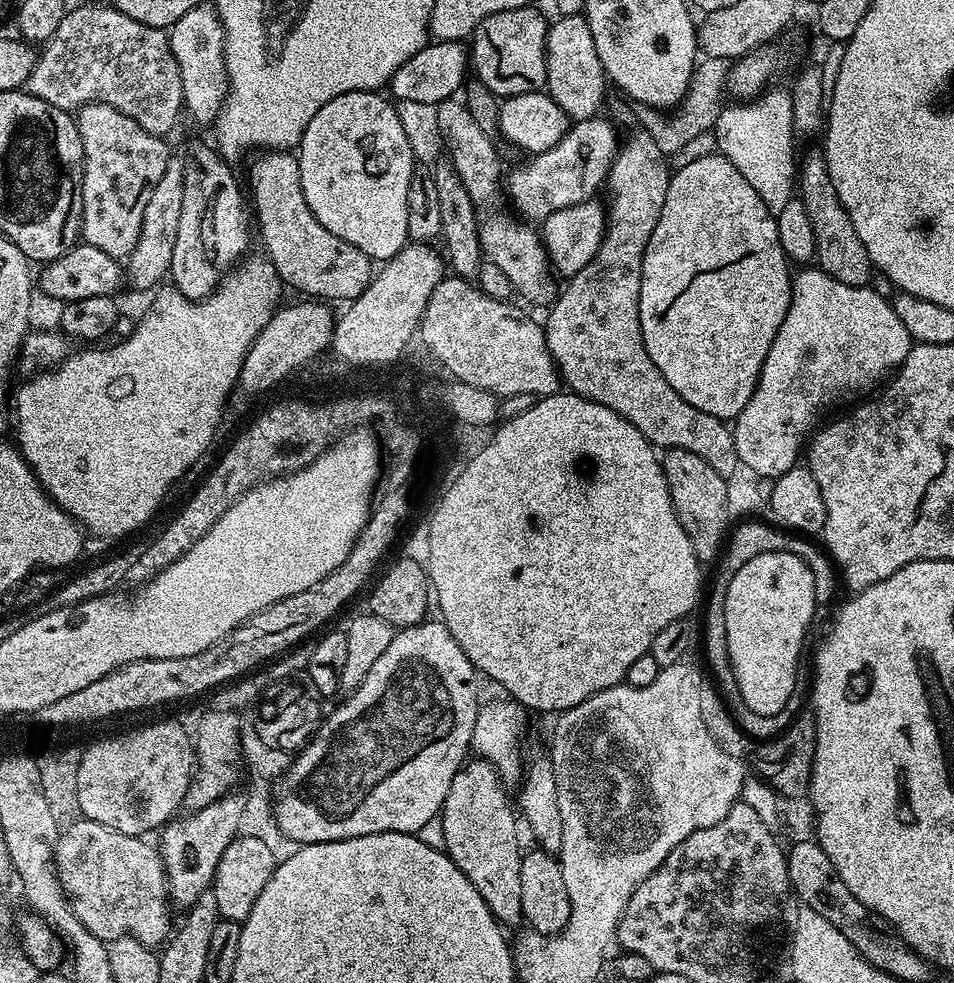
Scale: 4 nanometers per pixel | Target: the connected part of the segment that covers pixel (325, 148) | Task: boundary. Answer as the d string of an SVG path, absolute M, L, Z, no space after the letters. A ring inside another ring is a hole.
M379 91L347 92L326 102L326 106L310 118L310 126L306 126L298 145L302 190L314 218L318 218L330 234L350 242L350 246L358 246L358 250L372 262L393 260L409 243L406 192L410 190L414 171L414 157L397 109L388 105L380 95Z

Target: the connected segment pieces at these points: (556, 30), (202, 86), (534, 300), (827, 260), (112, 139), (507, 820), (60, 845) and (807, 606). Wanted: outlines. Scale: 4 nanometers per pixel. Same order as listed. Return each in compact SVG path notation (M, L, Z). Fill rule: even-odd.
M583 15L560 16L548 25L548 41L544 51L546 58L546 91L558 102L558 106L573 121L591 120L597 115L600 103L604 100L604 84L606 77L602 62L598 62L598 50L594 50L594 34L590 34L590 26Z
M201 2L194 10L182 14L168 32L170 50L182 78L183 111L200 124L211 125L226 95L228 71L224 61L224 27L215 8Z
M451 98L444 100L436 105L438 114L438 130L443 147L446 149L447 159L450 161L453 170L458 174L458 178L462 178L462 186L466 186L466 190L470 194L472 203L482 213L478 220L478 229L480 231L480 251L487 259L494 262L494 266L506 274L506 278L510 278L512 283L512 291L517 297L525 296L532 304L551 305L552 301L558 295L558 284L552 281L554 277L553 269L548 263L548 252L544 249L544 241L541 233L536 232L531 223L522 222L519 215L513 214L511 211L503 212L500 209L500 196L502 200L502 172L500 176L500 156L496 153L493 137L488 136L478 127L478 122L474 122L474 117L470 114L467 104L463 99Z
M816 150L799 161L798 199L806 206L806 214L814 230L815 263L830 274L830 278L846 282L846 286L865 287L871 281L868 279L874 276L870 254L866 254L866 246L862 246L862 238L858 238L854 222L850 222L850 214L846 214L846 206L842 206L842 198L838 198L838 190L834 190L823 151Z
M85 104L75 113L74 119L84 151L84 173L78 181L78 198L82 202L82 210L78 214L79 235L83 243L98 246L98 250L106 250L106 254L111 256L126 258L135 250L140 237L142 210L146 210L146 202L154 186L158 186L158 178L166 174L170 149L164 145L165 137L142 130L134 118L109 104Z
M472 758L465 763L463 768L454 774L454 782L450 782L450 794L446 794L444 807L440 809L442 829L445 834L443 851L462 870L466 878L474 883L474 888L482 894L483 900L491 910L493 916L505 927L510 928L523 921L521 914L522 886L520 858L520 832L516 829L518 812L514 807L514 800L508 797L505 781L502 779L496 767L489 760Z
M83 818L76 821L68 829L61 831L56 837L56 877L60 880L60 888L64 897L71 904L78 922L90 930L99 940L111 942L123 936L138 938L138 942L149 946L163 945L173 931L172 916L168 913L168 876L164 873L164 863L159 851L148 845L143 836L122 834L122 830L114 830L102 822L94 822Z
M767 552L766 554L758 554L754 558L750 558L750 562L746 562L746 566L742 566L742 570L738 570L734 574L734 578L730 578L730 582L723 585L722 591L724 591L724 605L722 605L724 614L724 641L728 647L728 667L731 679L734 681L734 688L736 684L737 694L740 696L744 695L744 700L742 700L743 707L752 708L754 714L780 716L786 706L788 692L792 692L792 687L794 687L796 652L806 652L806 642L804 642L804 639L807 638L808 627L811 626L812 619L815 618L816 611L818 611L814 574L810 570L810 566L806 566L806 562L802 562L802 558L794 555L793 552Z

